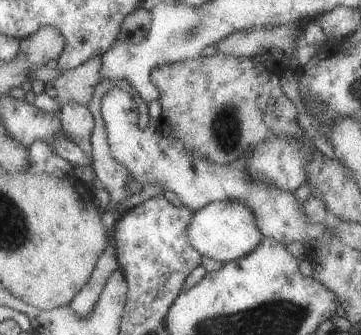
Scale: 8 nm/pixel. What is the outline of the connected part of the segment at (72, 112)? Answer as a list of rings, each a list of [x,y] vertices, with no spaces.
[[[74,102],[63,104],[58,111],[60,113],[60,125],[63,133],[74,142],[84,154],[92,156],[90,136],[94,128],[94,118],[86,107]]]

